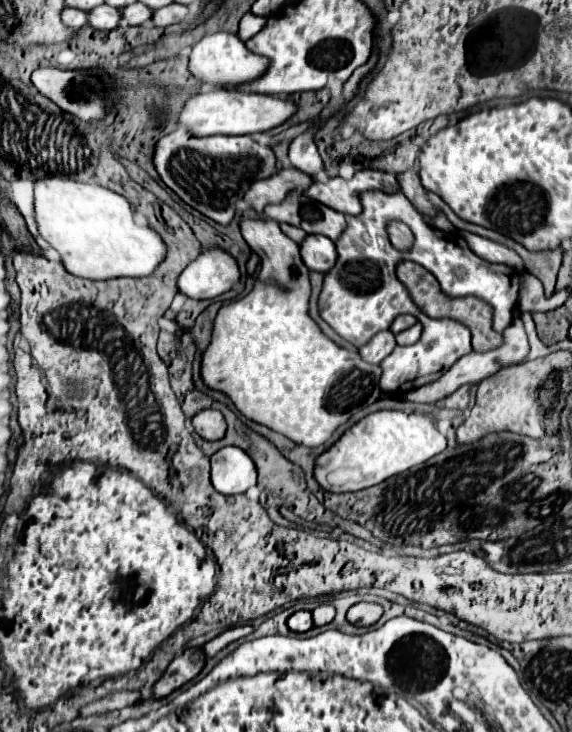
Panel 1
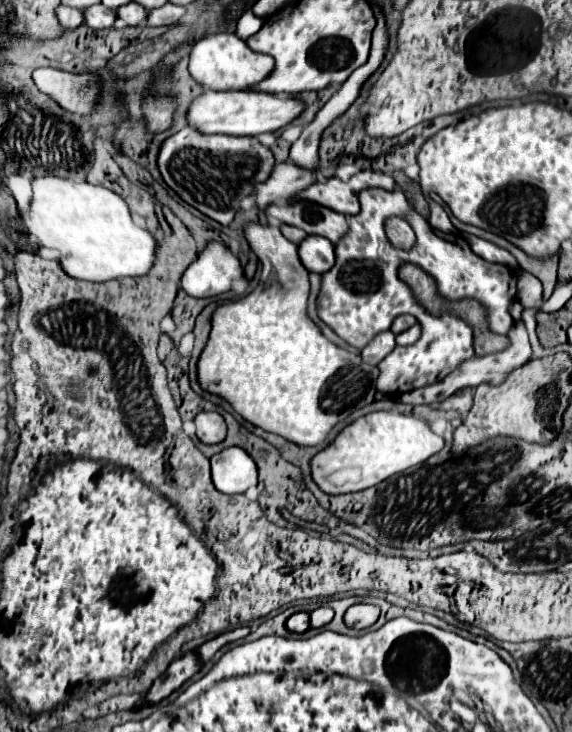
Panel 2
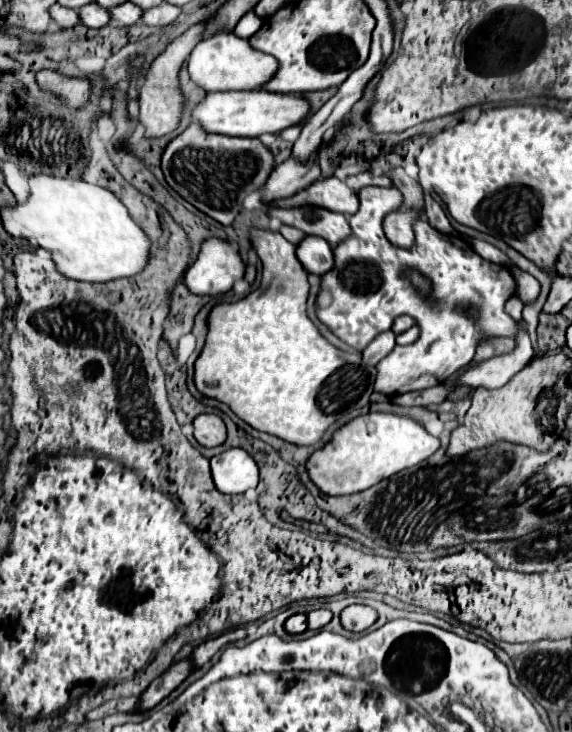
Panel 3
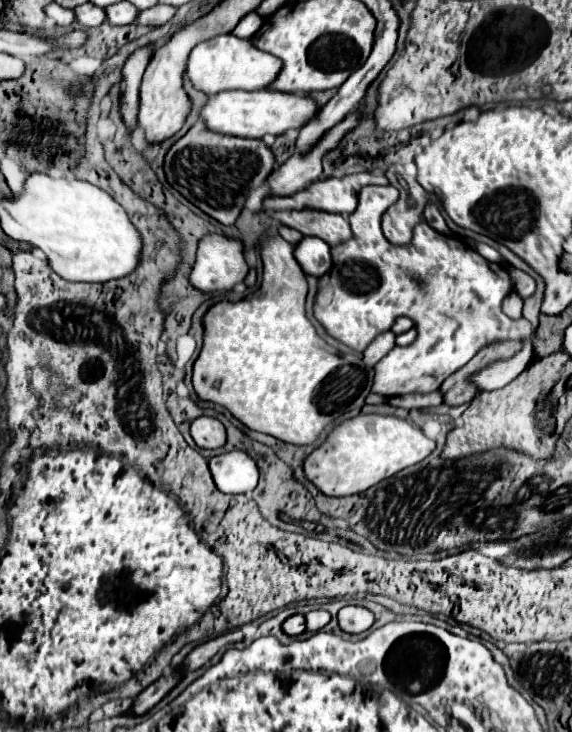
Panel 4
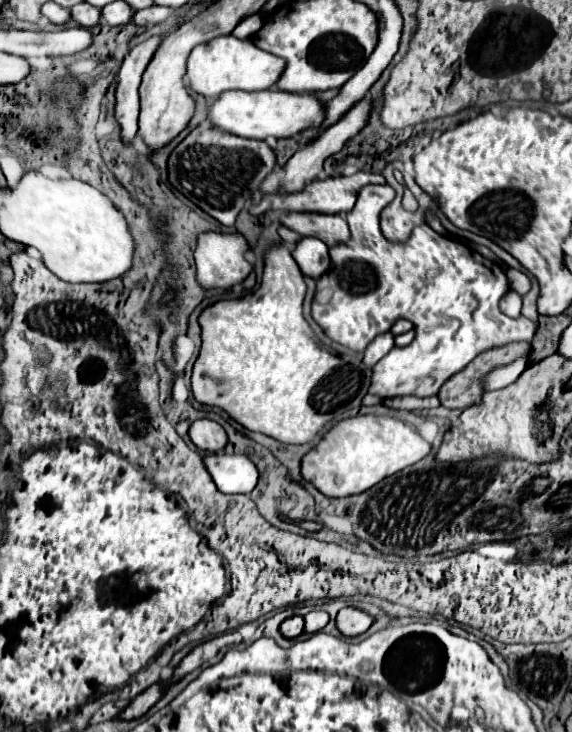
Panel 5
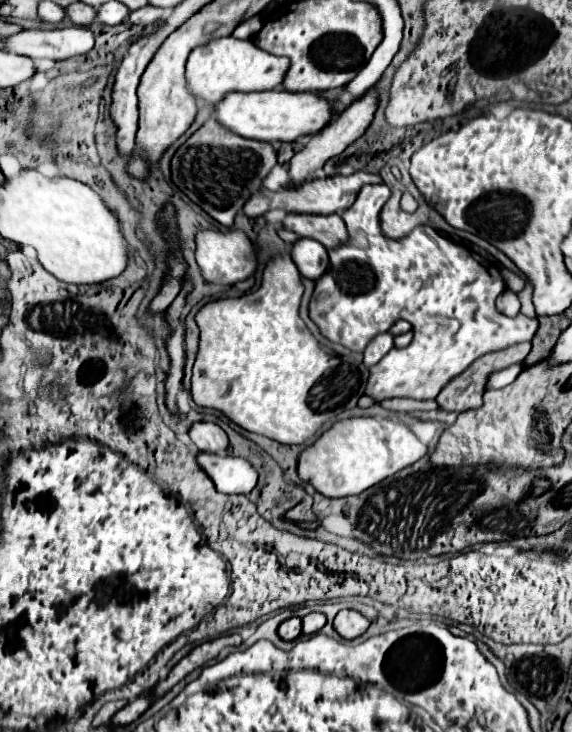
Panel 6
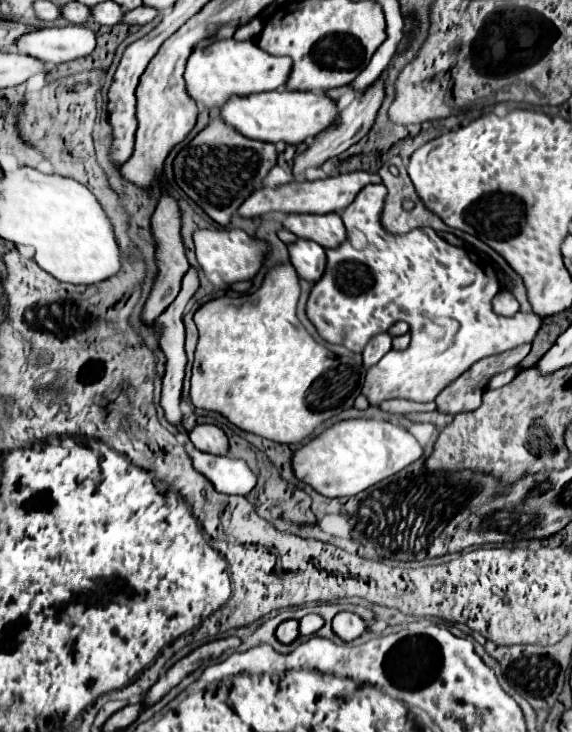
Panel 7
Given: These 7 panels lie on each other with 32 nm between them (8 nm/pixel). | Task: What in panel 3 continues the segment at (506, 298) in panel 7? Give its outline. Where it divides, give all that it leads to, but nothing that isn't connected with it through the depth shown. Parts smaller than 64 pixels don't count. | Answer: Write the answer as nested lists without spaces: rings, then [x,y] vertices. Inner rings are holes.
[[[513,295],[505,305],[506,312],[514,318],[514,320],[520,320],[522,318],[522,310],[524,304],[522,301],[517,297],[517,295]]]

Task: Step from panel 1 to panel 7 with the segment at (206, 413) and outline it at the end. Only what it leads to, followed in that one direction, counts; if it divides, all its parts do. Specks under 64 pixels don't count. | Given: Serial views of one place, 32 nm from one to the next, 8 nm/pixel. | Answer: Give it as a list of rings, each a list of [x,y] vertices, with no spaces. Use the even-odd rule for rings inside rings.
[[[212,424],[196,426],[190,432],[190,440],[200,452],[208,452],[214,456],[226,456],[226,452],[228,452],[226,434],[218,426],[212,426]]]

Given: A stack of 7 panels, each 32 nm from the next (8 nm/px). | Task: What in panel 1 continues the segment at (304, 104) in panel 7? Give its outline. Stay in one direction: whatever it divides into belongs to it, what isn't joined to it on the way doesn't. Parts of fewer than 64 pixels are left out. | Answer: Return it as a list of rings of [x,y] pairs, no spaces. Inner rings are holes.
[[[206,90],[190,98],[180,114],[180,124],[188,128],[194,136],[212,136],[212,134],[256,134],[266,132],[276,126],[282,126],[298,110],[296,102],[280,96],[252,94],[240,90]]]

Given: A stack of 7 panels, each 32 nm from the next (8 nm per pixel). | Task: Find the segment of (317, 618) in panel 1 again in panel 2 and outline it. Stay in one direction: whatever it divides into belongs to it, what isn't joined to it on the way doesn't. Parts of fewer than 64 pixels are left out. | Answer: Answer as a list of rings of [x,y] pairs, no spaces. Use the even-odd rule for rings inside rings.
[[[320,606],[310,612],[310,628],[322,628],[334,618],[334,610],[328,606]]]

